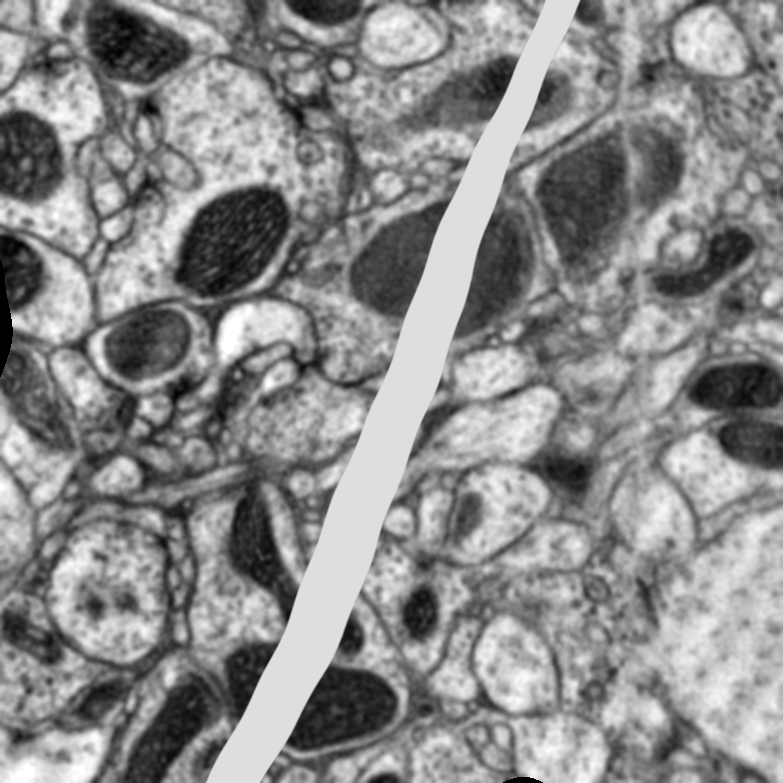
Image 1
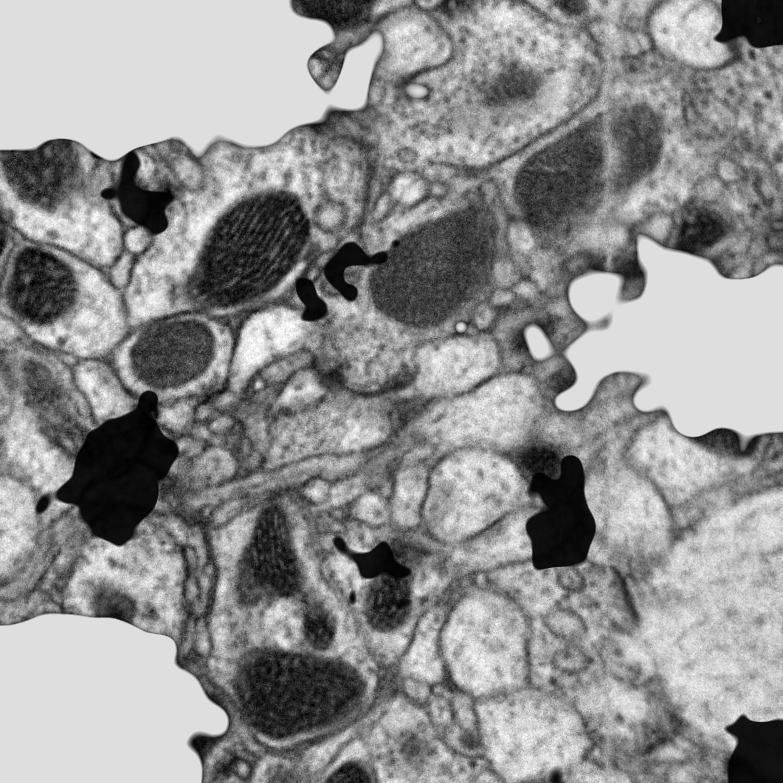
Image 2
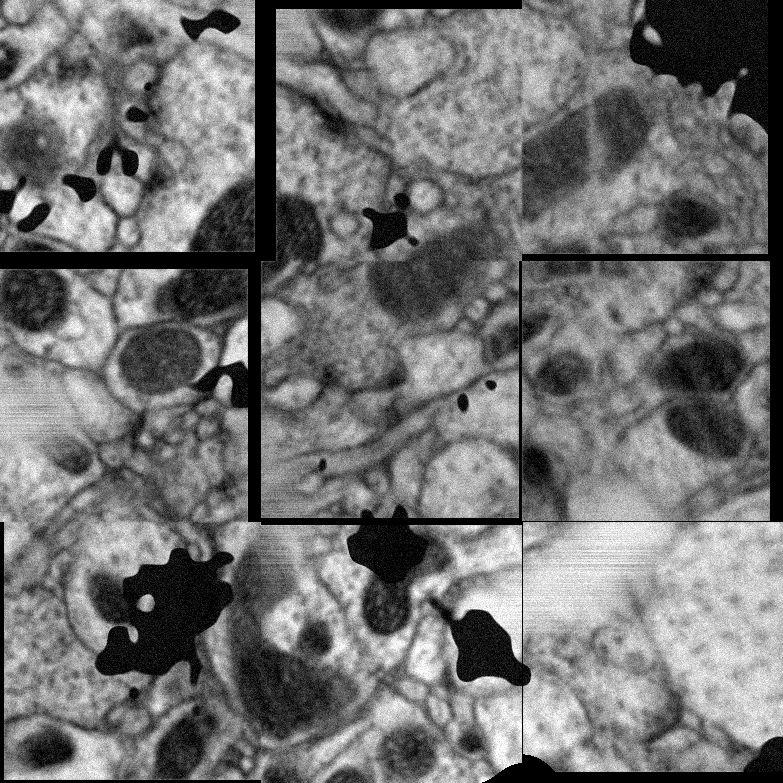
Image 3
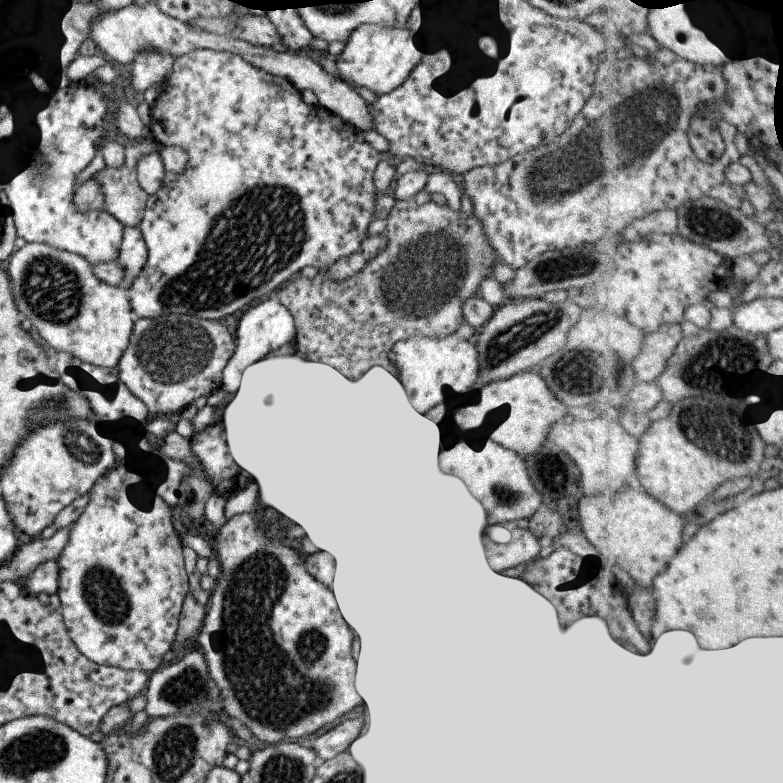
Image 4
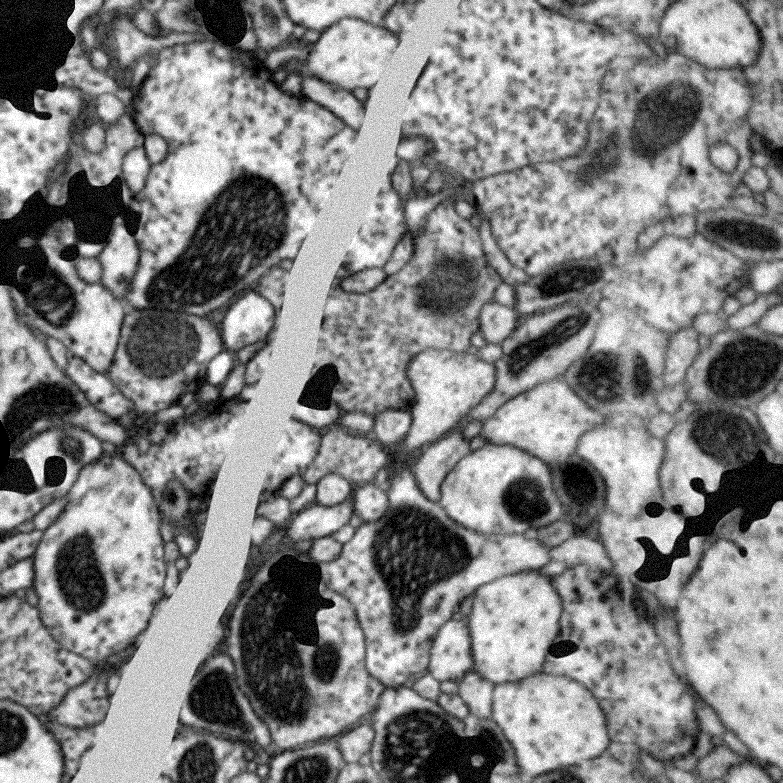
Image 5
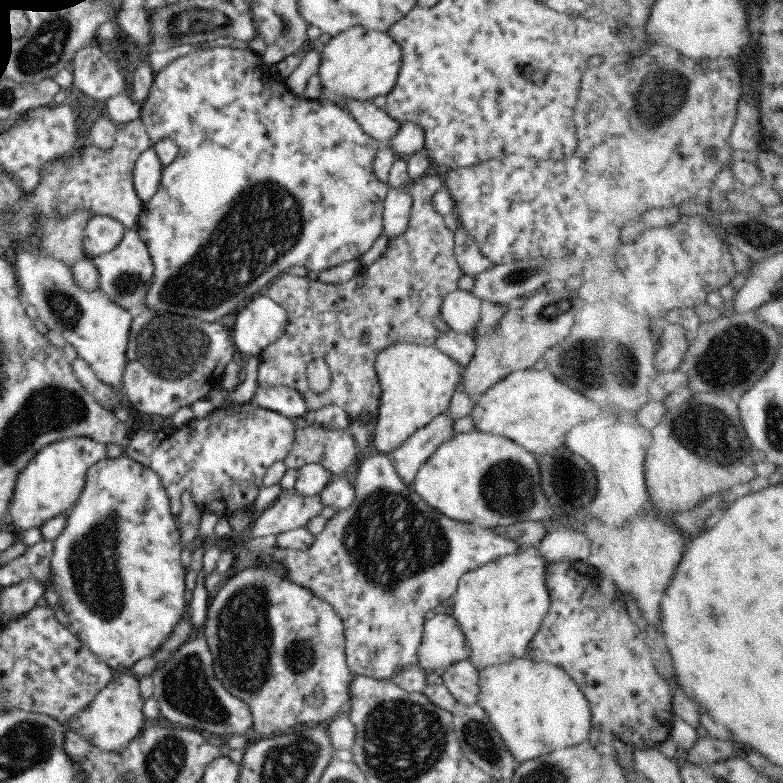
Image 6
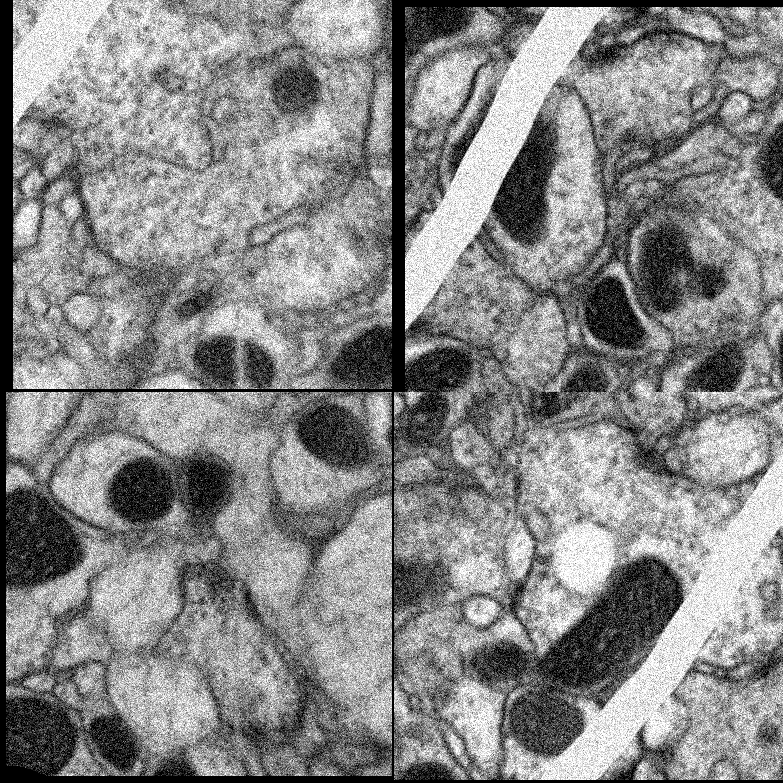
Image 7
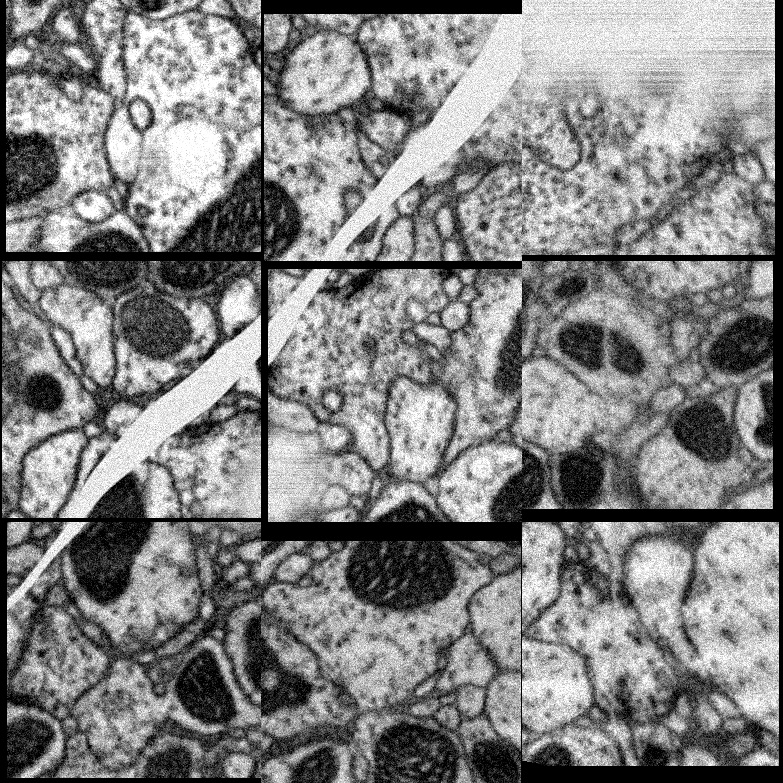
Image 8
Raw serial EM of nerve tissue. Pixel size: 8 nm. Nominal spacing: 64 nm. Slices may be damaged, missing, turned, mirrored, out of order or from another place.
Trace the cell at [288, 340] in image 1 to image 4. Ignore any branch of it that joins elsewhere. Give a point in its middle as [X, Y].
[266, 327]

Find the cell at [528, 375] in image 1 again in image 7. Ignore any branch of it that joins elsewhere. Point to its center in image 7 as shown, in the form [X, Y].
[37, 398]

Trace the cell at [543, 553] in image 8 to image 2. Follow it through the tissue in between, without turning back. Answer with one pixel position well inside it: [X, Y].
[484, 643]

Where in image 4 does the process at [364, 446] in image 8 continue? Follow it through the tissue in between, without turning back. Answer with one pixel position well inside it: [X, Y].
[343, 330]

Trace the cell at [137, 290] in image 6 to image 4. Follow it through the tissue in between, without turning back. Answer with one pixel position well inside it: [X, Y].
[132, 253]

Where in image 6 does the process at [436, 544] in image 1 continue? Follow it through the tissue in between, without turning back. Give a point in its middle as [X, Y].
[417, 449]

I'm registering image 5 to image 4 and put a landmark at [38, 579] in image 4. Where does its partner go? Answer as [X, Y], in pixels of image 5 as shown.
[18, 571]

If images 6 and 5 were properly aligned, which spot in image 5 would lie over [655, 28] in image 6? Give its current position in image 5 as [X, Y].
[669, 34]

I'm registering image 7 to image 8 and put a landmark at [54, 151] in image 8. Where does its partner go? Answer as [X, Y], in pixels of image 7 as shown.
[449, 559]

